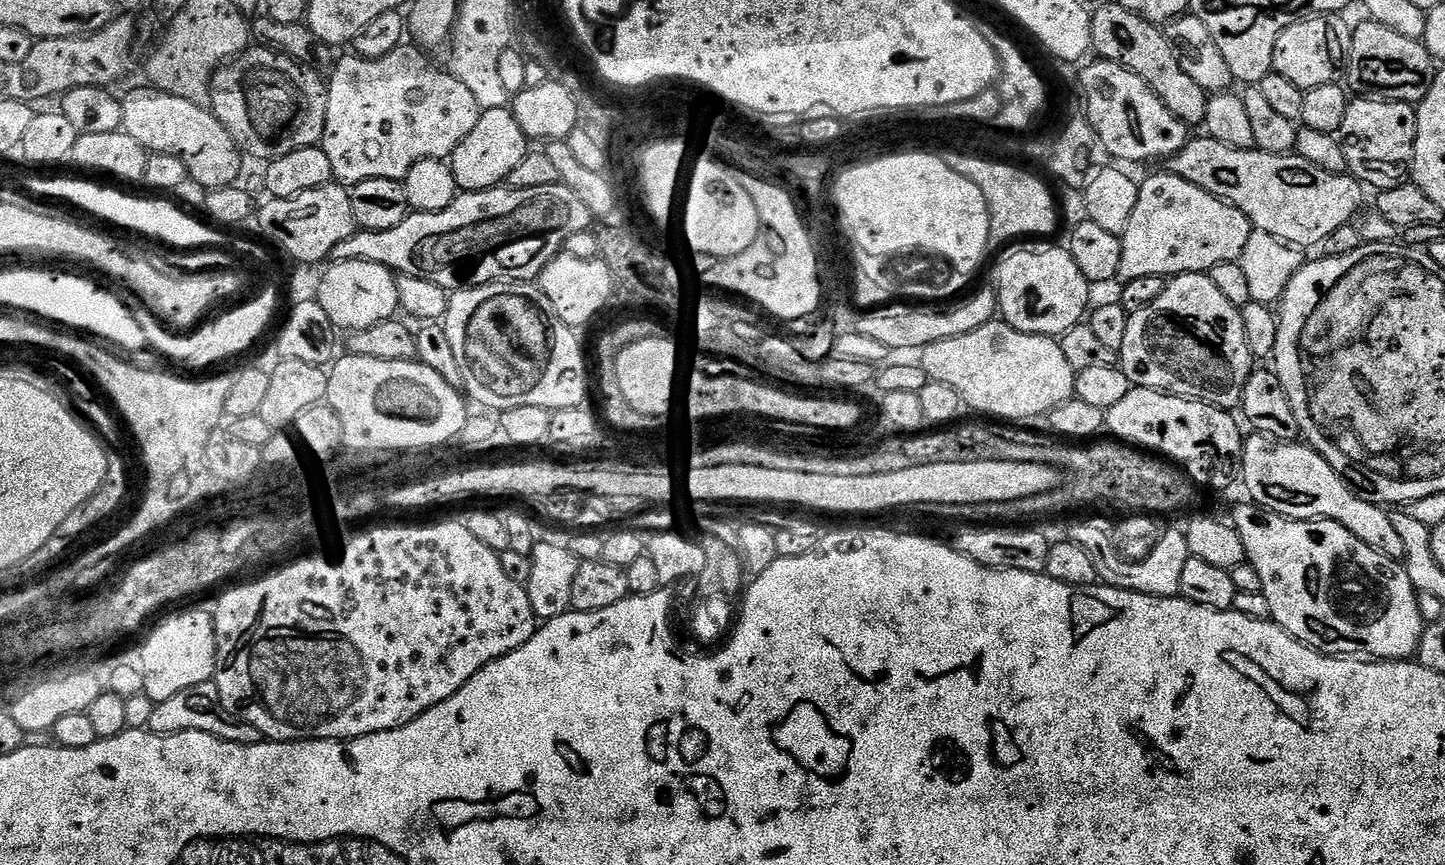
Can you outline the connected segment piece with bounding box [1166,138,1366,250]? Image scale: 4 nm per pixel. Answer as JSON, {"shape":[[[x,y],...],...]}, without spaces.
{"shape":[[[1211,138],[1203,139],[1193,139],[1180,155],[1169,156],[1166,161],[1167,171],[1173,176],[1186,178],[1186,182],[1194,182],[1194,186],[1202,186],[1202,190],[1242,210],[1255,231],[1274,234],[1274,238],[1285,240],[1287,244],[1294,244],[1301,250],[1308,250],[1311,244],[1323,245],[1330,234],[1338,230],[1338,226],[1353,223],[1352,215],[1359,210],[1364,200],[1365,185],[1351,174],[1327,172],[1295,154],[1266,154],[1257,147],[1235,148]]]}

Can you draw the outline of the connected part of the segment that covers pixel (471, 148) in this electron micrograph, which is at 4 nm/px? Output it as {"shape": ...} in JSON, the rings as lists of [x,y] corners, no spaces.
{"shape":[[[511,107],[481,111],[478,126],[474,126],[474,130],[470,130],[466,138],[462,138],[450,157],[457,189],[460,192],[481,192],[503,185],[510,170],[518,167],[518,162],[526,158],[529,150],[530,139],[522,132],[521,126],[518,126]]]}

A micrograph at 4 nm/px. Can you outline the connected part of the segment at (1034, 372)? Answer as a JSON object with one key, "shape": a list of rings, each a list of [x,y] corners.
{"shape":[[[993,322],[970,334],[928,344],[919,353],[918,363],[924,368],[929,381],[949,384],[967,407],[969,404],[976,412],[1001,416],[1004,420],[1043,417],[1059,404],[1073,399],[1076,390],[1076,371],[1070,362],[1066,362],[1066,354],[1062,354],[1059,339],[1019,332],[1003,322]]]}

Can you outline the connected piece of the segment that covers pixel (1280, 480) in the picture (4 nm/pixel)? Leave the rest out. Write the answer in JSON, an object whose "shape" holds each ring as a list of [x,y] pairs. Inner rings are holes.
{"shape":[[[1259,434],[1249,435],[1244,442],[1242,484],[1248,487],[1249,494],[1253,496],[1249,497],[1267,511],[1276,512],[1290,520],[1333,520],[1346,526],[1346,530],[1350,530],[1354,538],[1366,542],[1366,546],[1386,554],[1391,560],[1403,561],[1402,537],[1399,536],[1398,530],[1394,530],[1388,512],[1381,505],[1371,504],[1356,495],[1352,485],[1344,477],[1339,476],[1314,449],[1309,448],[1307,443],[1277,442]]]}

